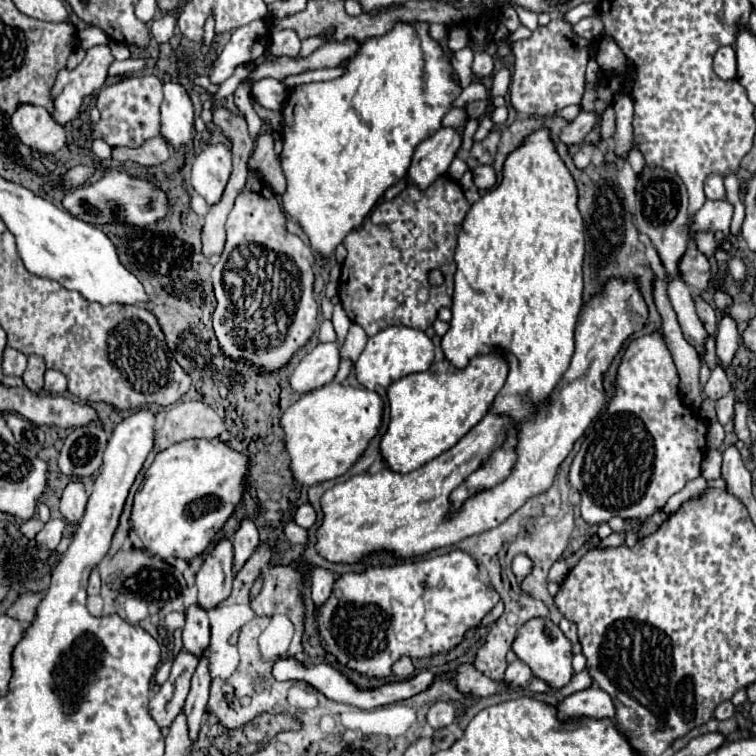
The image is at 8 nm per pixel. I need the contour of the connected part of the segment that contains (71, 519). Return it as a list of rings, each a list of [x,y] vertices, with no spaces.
[[[71,481],[61,497],[61,515],[67,519],[67,523],[75,523],[79,525],[83,513],[85,513],[85,505],[87,505],[87,493],[81,481]]]

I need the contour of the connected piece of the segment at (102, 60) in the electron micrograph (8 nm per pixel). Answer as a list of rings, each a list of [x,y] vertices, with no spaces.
[[[97,45],[97,47],[91,47],[85,55],[85,59],[75,67],[75,69],[61,69],[59,75],[57,75],[57,81],[51,89],[51,99],[53,99],[53,113],[51,117],[59,123],[59,125],[67,125],[69,121],[75,119],[75,115],[79,115],[79,109],[83,105],[83,99],[87,95],[93,95],[93,91],[99,91],[103,85],[105,85],[105,79],[107,79],[107,69],[113,61],[113,55],[109,51],[107,45]]]

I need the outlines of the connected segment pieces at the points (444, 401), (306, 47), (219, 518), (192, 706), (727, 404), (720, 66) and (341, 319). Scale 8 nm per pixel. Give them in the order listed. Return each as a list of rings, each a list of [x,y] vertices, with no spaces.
[[[501,353],[475,355],[465,369],[449,361],[433,363],[423,373],[411,373],[387,389],[391,421],[381,439],[381,455],[385,463],[399,473],[409,473],[423,463],[451,449],[483,415],[487,415],[497,393],[505,385],[509,365]]]
[[[324,36],[311,37],[309,39],[304,39],[301,41],[301,51],[299,53],[299,58],[308,57],[314,50],[316,50],[321,45],[327,43],[327,40]]]
[[[187,439],[183,443],[175,443],[169,449],[157,453],[155,461],[145,473],[143,487],[135,495],[131,525],[147,551],[159,555],[161,559],[181,557],[191,561],[209,547],[217,531],[221,531],[225,521],[233,515],[235,507],[239,505],[247,489],[247,479],[249,479],[247,455],[231,449],[225,441]]]
[[[205,651],[203,657],[199,659],[197,671],[193,675],[193,681],[191,681],[191,691],[189,691],[187,703],[183,707],[183,713],[187,715],[189,737],[191,737],[193,743],[197,741],[199,727],[201,727],[201,717],[205,713],[205,705],[207,705],[207,699],[209,699],[211,677],[209,677],[209,669],[207,669],[207,655],[209,655],[209,651]]]
[[[733,391],[717,401],[717,421],[719,421],[721,425],[727,425],[727,423],[733,419],[733,415],[735,415],[735,413],[733,413],[733,403],[735,403]]]
[[[719,47],[715,53],[713,69],[721,79],[735,79],[737,75],[737,65],[735,65],[735,51],[733,47]]]
[[[341,303],[336,304],[333,308],[332,323],[337,334],[337,340],[342,344],[351,325],[351,320],[347,317]]]

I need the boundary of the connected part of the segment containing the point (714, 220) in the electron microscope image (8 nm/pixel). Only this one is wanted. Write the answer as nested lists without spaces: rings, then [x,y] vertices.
[[[719,199],[719,201],[707,201],[703,205],[703,209],[699,209],[693,219],[691,219],[691,233],[695,231],[721,231],[725,235],[729,235],[729,225],[731,225],[731,217],[733,217],[733,205],[727,199]]]

